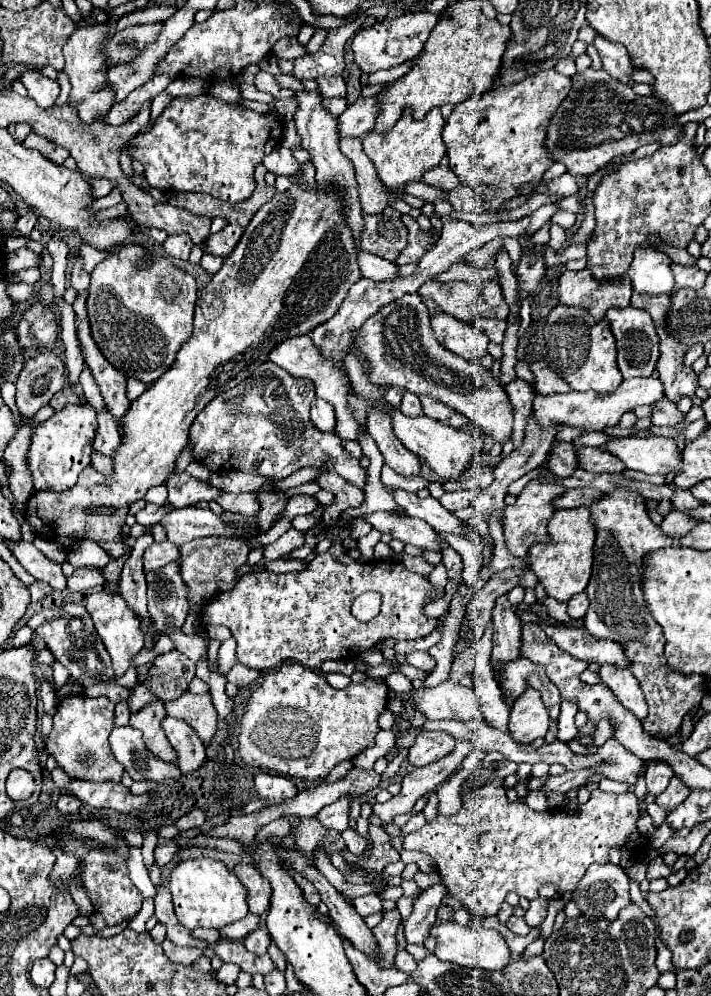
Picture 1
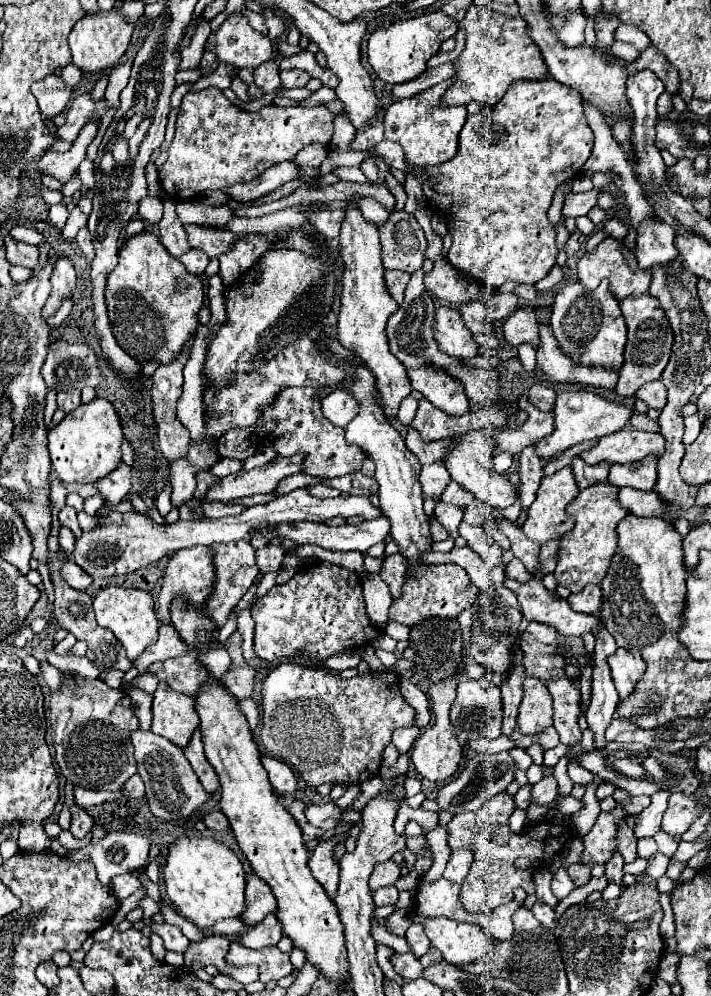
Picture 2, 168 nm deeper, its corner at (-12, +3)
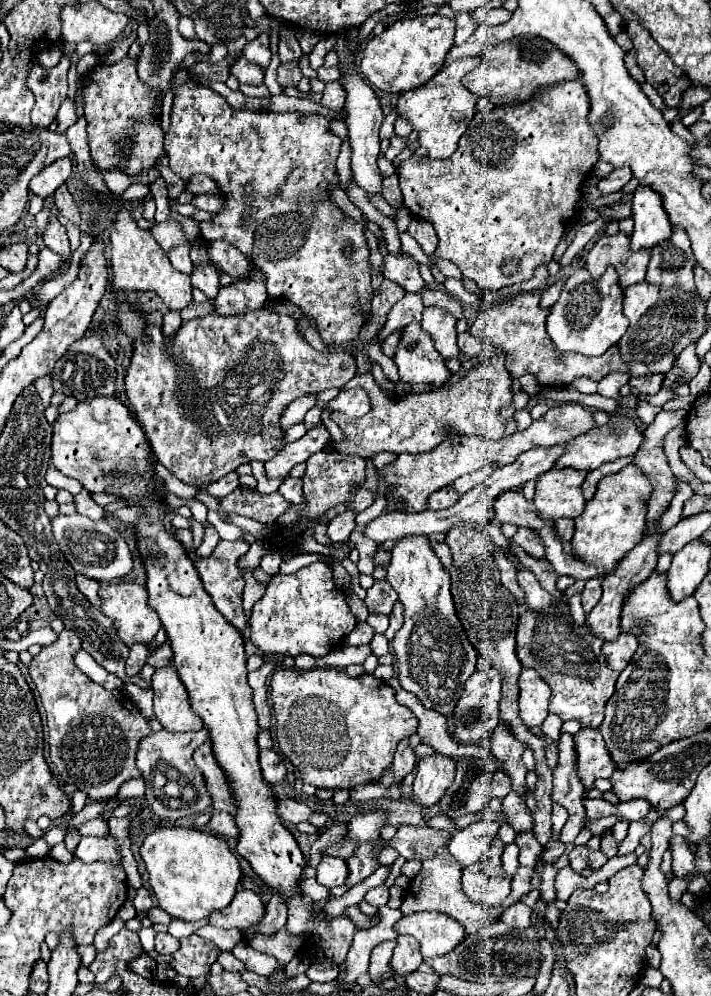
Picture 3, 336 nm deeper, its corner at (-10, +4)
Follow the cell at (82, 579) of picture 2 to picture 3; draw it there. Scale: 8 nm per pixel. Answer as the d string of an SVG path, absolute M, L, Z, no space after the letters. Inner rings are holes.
M76 575L76 585L80 589L80 593L94 605L94 607L100 607L100 599L98 599L98 581L92 581L88 577L80 577Z

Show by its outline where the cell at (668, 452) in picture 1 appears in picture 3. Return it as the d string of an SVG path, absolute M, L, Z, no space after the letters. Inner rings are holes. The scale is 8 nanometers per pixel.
M614 413L606 425L602 425L598 429L594 427L588 433L572 439L568 443L568 449L564 451L564 455L556 461L556 467L574 467L574 469L592 471L592 469L598 469L602 463L610 463L618 457L634 455L642 443L644 443L644 433L638 429L638 425L630 417Z

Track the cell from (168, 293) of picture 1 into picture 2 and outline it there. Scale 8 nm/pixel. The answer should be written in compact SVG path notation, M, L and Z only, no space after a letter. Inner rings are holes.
M140 232L128 238L120 252L118 264L108 274L106 306L108 318L118 344L140 364L156 360L168 364L180 354L190 334L196 330L196 314L204 302L202 280L170 256L160 238L152 232Z

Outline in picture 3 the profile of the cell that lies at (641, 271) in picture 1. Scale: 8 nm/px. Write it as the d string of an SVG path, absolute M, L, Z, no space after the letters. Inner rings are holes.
M638 187L632 197L632 251L652 249L672 235L672 223L660 205L660 195L648 187Z

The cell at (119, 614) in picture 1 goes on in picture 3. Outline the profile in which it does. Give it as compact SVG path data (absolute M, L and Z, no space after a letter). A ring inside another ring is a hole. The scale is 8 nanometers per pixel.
M108 583L108 585L102 585L100 591L100 611L112 619L112 627L116 629L116 635L128 645L136 645L136 643L150 643L158 629L160 629L160 619L158 619L158 613L148 605L148 591L146 587L140 587L136 583Z

